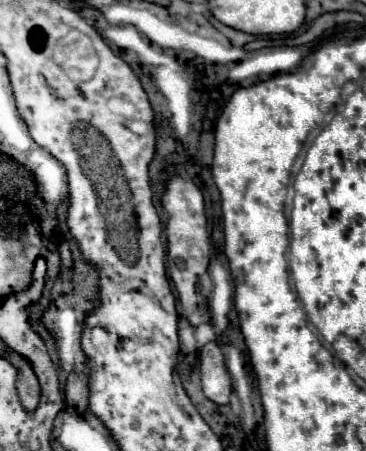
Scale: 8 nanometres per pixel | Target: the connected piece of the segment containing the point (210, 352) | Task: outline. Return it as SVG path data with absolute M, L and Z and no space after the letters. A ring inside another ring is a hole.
M210 342L200 352L200 376L204 395L215 404L226 405L232 393L232 383L218 344Z

